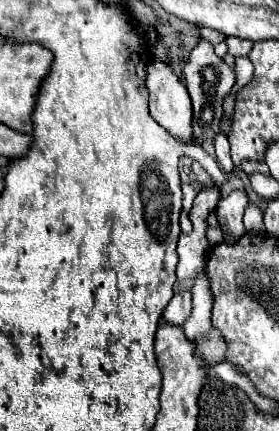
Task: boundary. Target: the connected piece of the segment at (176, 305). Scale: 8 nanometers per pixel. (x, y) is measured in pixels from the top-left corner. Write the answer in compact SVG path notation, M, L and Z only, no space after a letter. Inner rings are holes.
M179 291L173 295L169 305L163 311L163 319L173 325L183 325L191 313L191 291Z

